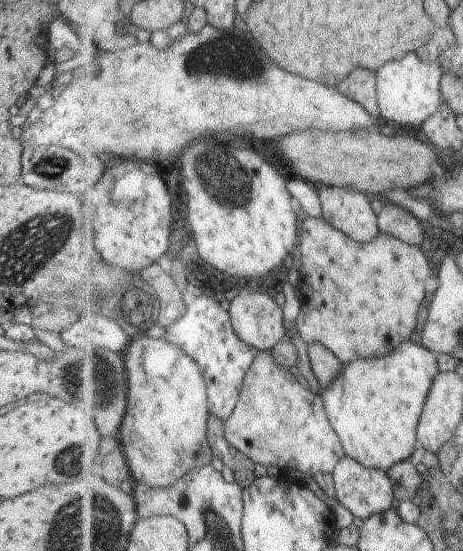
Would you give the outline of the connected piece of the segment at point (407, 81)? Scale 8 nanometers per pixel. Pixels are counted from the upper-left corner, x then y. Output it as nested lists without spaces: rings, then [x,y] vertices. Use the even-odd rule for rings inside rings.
[[[418,52],[409,53],[404,59],[392,61],[377,71],[383,118],[402,125],[423,126],[438,114],[446,103],[443,81],[447,71],[440,61],[427,62]]]

